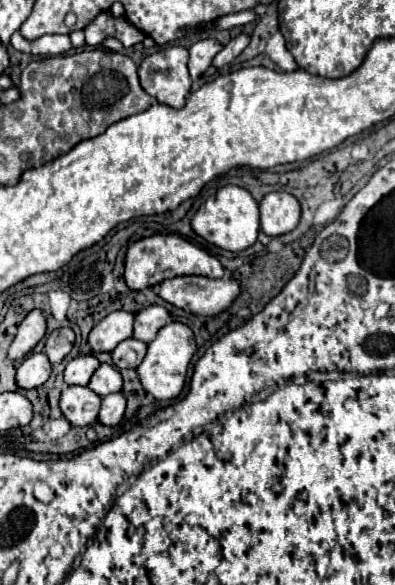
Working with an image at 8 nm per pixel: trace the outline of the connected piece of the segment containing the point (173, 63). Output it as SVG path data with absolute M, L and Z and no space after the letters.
M170 45L148 55L138 67L142 89L148 95L156 97L158 103L182 107L186 95L190 93L190 75L186 61L188 49L182 45Z

